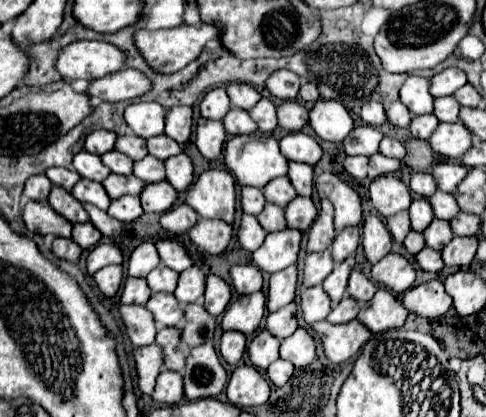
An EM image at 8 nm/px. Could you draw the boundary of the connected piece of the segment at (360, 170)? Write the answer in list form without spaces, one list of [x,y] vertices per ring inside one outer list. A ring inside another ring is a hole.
[[[347,156],[343,162],[343,168],[355,180],[367,178],[367,158],[365,156]]]

